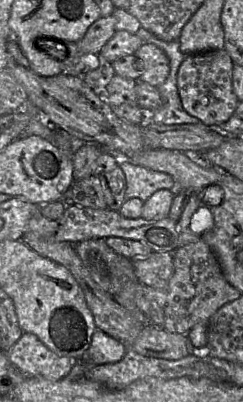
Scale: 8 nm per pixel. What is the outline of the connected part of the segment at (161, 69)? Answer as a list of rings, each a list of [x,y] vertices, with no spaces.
[[[145,43],[134,54],[145,64],[145,71],[139,79],[156,87],[162,85],[170,72],[166,53],[152,43]]]

